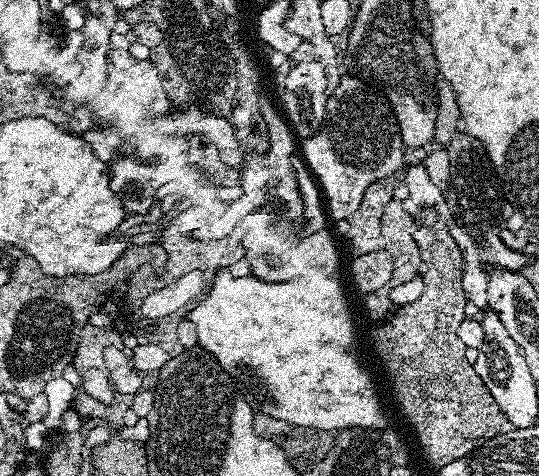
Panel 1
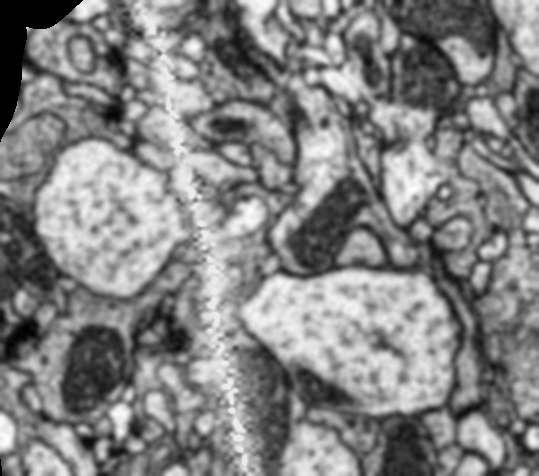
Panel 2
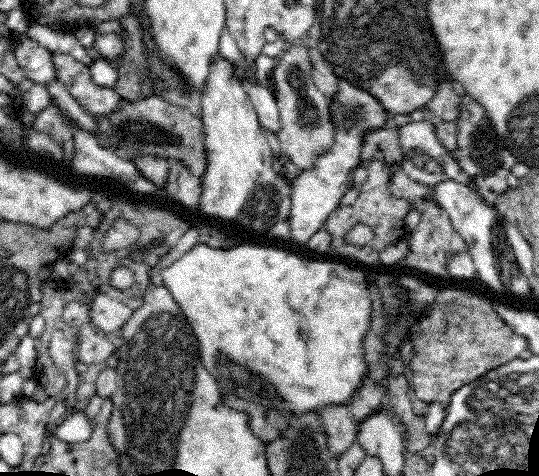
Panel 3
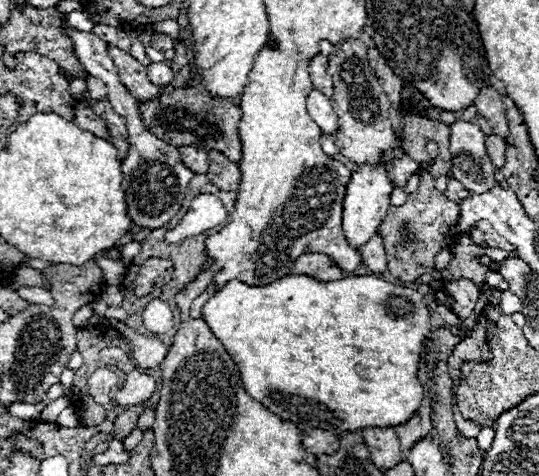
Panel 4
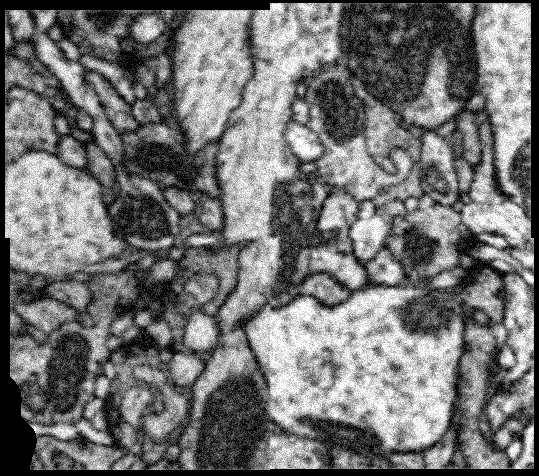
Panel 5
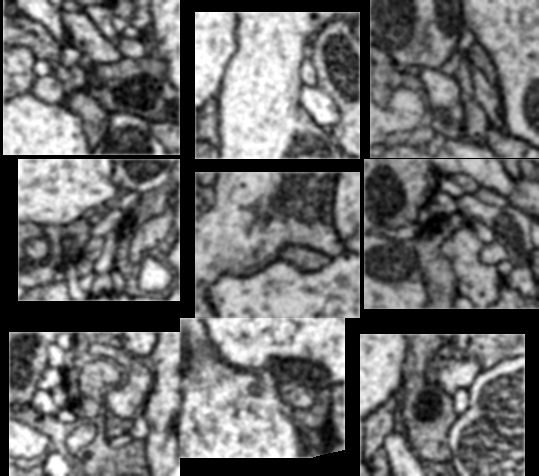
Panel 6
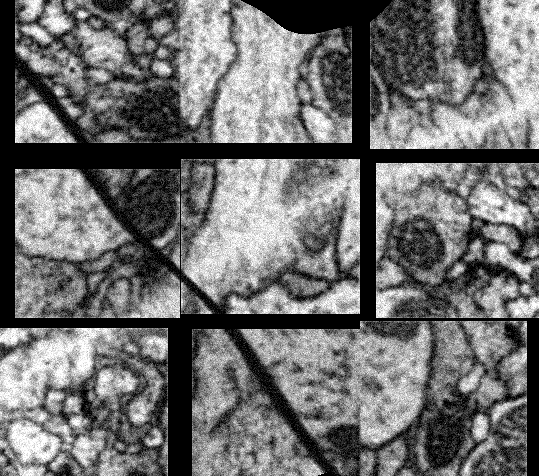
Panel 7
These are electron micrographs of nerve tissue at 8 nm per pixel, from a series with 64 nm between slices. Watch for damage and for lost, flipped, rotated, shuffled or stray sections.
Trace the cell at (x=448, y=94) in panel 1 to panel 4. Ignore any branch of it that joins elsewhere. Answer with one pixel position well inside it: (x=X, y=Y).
(x=489, y=105)

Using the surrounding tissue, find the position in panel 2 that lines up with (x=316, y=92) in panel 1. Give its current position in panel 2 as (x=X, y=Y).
(x=375, y=43)

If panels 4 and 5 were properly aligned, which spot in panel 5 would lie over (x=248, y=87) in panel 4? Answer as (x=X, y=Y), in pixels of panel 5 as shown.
(x=232, y=123)

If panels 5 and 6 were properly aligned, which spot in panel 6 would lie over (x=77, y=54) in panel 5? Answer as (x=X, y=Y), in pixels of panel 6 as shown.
(x=61, y=0)

